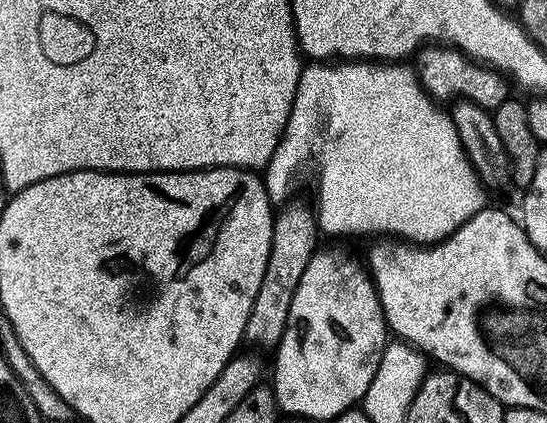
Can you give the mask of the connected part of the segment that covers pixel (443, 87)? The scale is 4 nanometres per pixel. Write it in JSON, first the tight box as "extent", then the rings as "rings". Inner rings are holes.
{"extent":[415,43,510,111],"rings":[[[440,43],[422,45],[415,54],[416,61],[416,80],[421,80],[420,88],[434,102],[444,103],[443,101],[453,101],[456,97],[462,97],[465,101],[474,101],[475,104],[482,105],[485,108],[482,110],[492,111],[499,107],[499,103],[510,100],[510,82],[504,73],[474,61],[462,49],[456,49],[453,45]]]}

